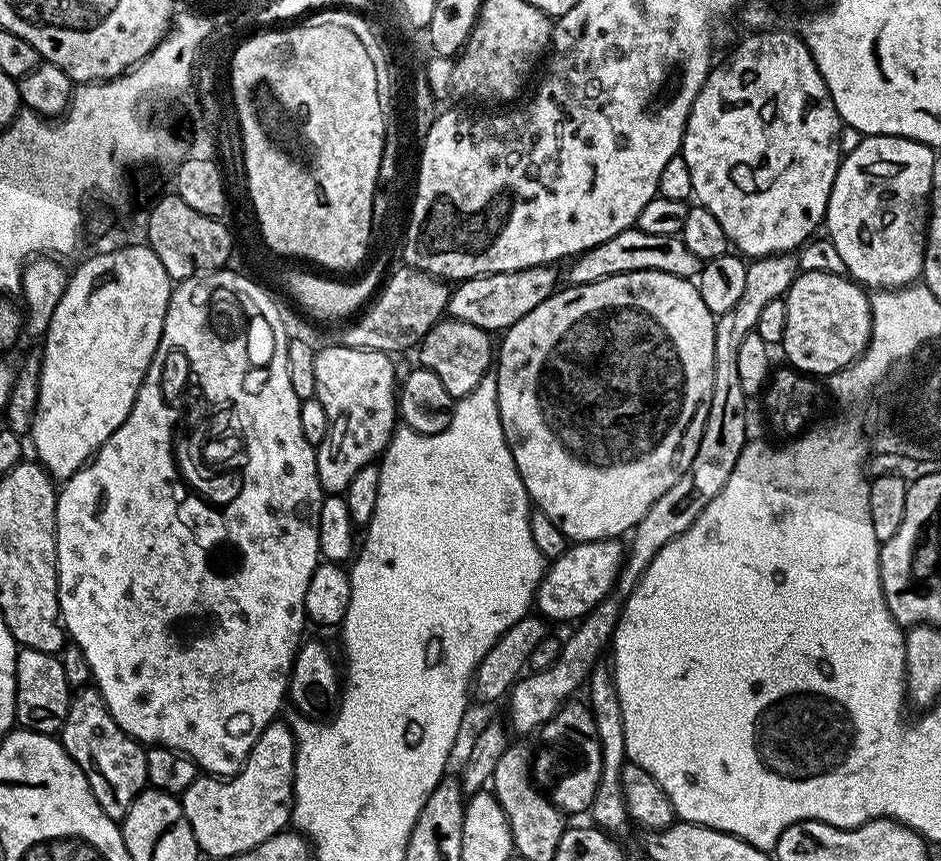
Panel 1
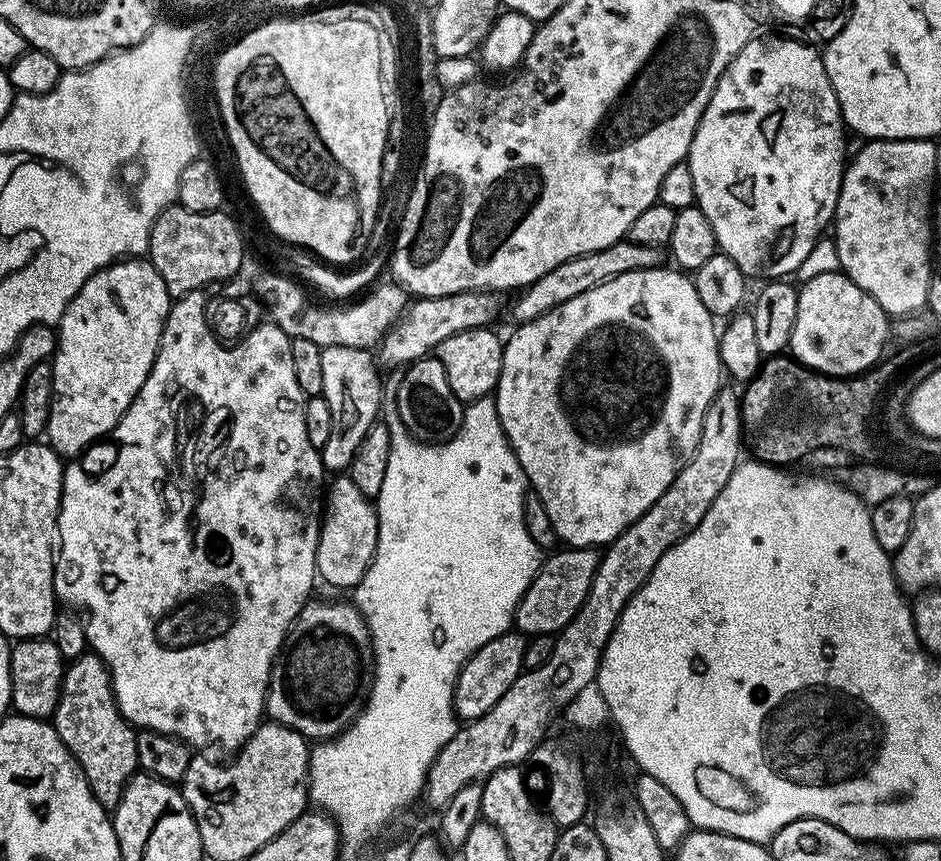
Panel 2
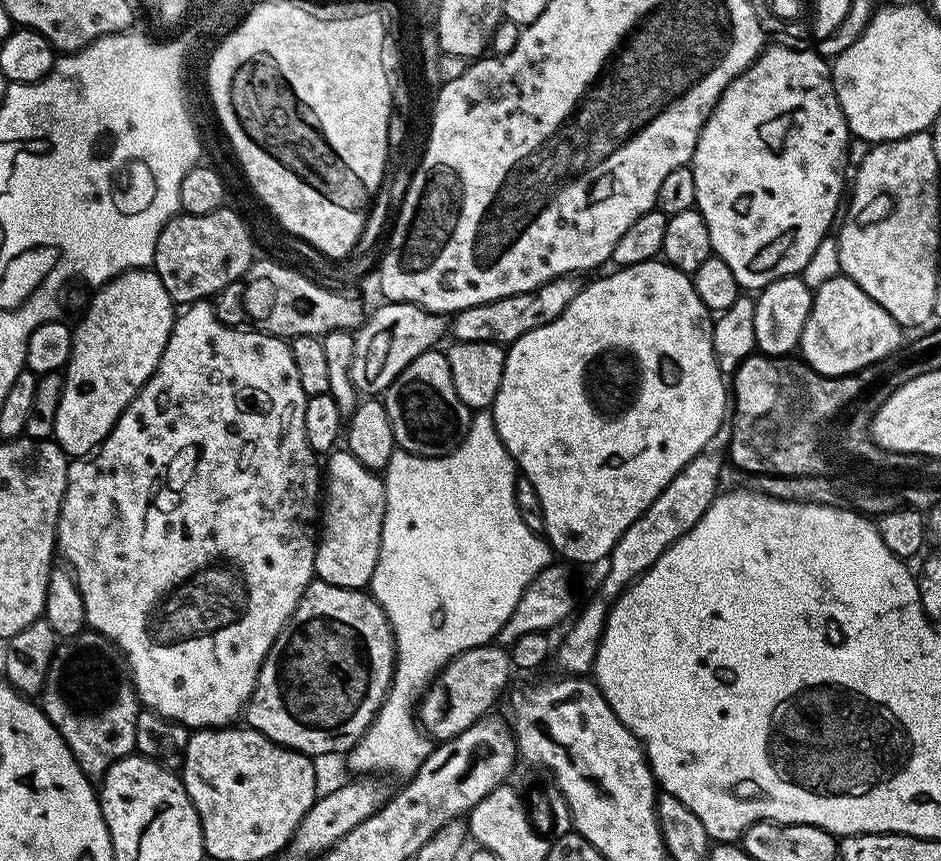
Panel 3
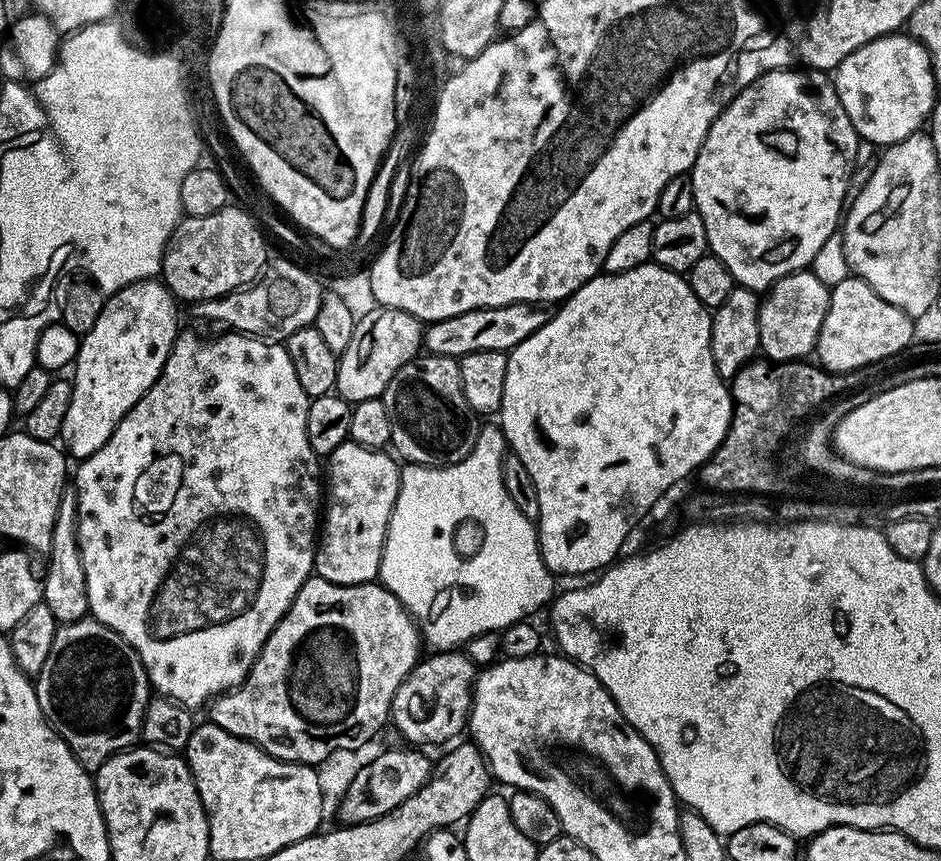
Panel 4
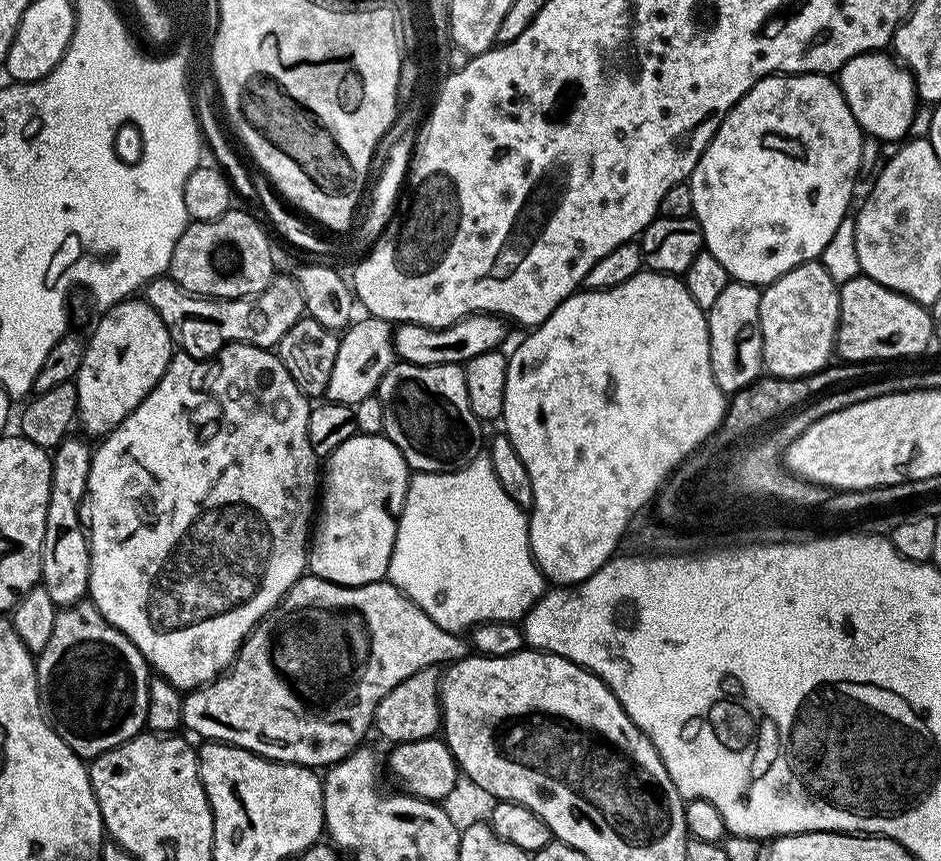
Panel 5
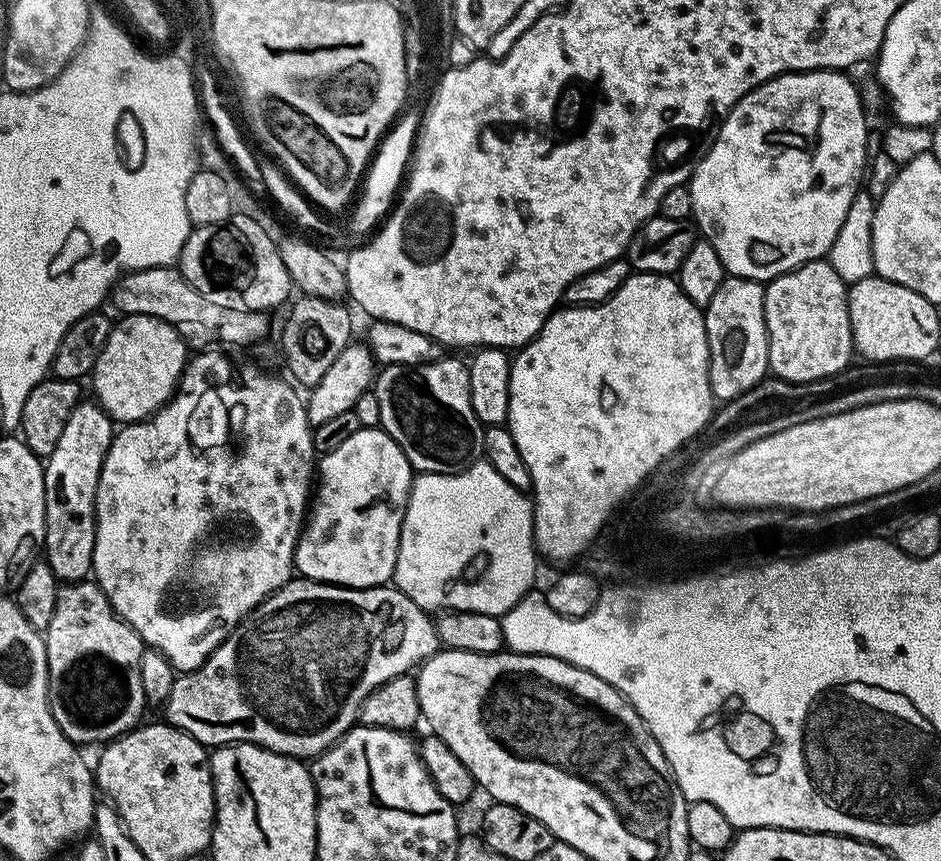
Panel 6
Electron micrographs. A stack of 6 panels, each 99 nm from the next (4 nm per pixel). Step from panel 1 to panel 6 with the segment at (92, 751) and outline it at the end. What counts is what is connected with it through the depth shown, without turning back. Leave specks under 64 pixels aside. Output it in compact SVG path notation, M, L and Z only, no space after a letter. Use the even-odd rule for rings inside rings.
M95 579L79 580L77 584L61 583L57 587L54 614L50 618L50 626L43 629L42 635L48 663L48 705L54 722L58 722L68 740L77 746L100 746L125 736L145 719L146 701L138 666L146 645L140 635L117 614L114 606L110 606Z

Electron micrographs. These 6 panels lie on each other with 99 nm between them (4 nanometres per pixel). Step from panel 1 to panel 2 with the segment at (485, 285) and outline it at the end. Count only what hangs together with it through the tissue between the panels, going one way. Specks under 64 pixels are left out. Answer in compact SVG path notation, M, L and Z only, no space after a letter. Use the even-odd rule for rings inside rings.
M463 292L462 294L450 294L449 296L429 296L427 298L416 298L409 303L405 313L388 329L384 334L384 339L380 341L375 349L374 356L379 367L403 369L405 366L413 364L415 360L423 360L425 356L435 353L445 338L450 338L450 334L462 334L462 330L474 330L491 325L492 319L500 312L501 297L494 292Z

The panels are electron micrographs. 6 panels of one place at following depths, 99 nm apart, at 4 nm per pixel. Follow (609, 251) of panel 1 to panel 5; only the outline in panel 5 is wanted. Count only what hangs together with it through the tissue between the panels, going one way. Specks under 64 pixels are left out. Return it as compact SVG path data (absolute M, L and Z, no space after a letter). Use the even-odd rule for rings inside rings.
M478 312L475 316L463 316L445 328L431 328L421 324L397 323L392 333L392 345L397 357L403 363L418 366L438 366L439 364L468 363L470 358L478 358L478 354L497 351L500 343L508 336L509 325L501 317L490 312Z

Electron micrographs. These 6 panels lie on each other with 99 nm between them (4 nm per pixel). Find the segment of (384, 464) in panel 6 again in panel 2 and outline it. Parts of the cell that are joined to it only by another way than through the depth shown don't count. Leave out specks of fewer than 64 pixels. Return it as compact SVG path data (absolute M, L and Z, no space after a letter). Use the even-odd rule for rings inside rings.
M340 474L336 480L327 485L326 499L322 504L322 519L320 521L320 537L318 538L318 550L316 551L316 570L321 581L333 584L336 588L355 589L360 579L366 574L370 562L376 553L378 546L378 514L375 503L354 482L347 474Z

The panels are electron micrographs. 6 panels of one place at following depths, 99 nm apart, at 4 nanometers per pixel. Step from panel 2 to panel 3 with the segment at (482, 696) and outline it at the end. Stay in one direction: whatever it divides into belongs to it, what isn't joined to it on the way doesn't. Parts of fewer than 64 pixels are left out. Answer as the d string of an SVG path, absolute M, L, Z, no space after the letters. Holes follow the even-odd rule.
M495 642L467 649L439 672L418 701L418 723L433 741L443 742L470 730L474 722L493 711L496 699L514 676L512 657L507 647Z

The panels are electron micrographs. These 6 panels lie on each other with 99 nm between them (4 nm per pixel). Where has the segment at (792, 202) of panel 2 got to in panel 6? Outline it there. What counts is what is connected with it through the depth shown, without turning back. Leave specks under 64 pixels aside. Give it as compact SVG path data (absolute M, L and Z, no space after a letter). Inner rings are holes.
M840 70L789 72L773 76L771 80L747 92L721 119L716 141L709 146L707 154L700 159L700 165L692 173L690 187L694 198L692 216L695 227L702 233L703 239L708 240L714 250L718 250L718 258L722 258L722 266L728 276L767 282L784 272L792 272L801 264L827 257L834 238L838 238L838 230L842 230L842 222L846 222L850 202L854 202L856 193L861 191L860 179L864 176L864 163L868 160L868 120L864 117L866 109L862 92L848 76L851 75Z

